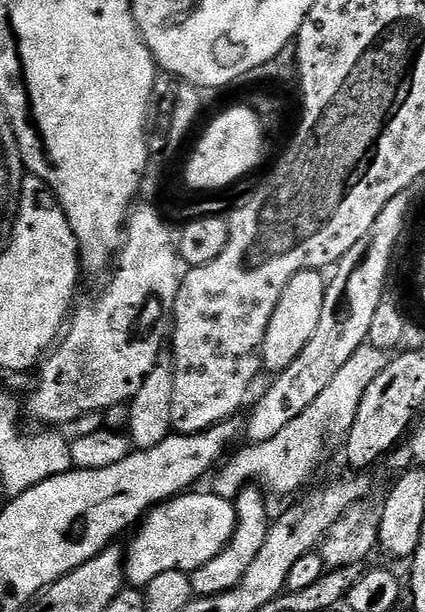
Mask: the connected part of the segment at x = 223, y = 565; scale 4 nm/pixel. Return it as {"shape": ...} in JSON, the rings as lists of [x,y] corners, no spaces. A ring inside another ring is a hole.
{"shape":[[[249,485],[236,496],[236,532],[230,537],[230,541],[224,546],[224,551],[218,553],[206,565],[191,572],[192,589],[197,596],[201,595],[221,595],[230,589],[234,589],[246,577],[246,569],[250,569],[254,557],[258,557],[262,545],[266,545],[270,518],[268,511],[264,508],[265,492],[259,486]]]}

